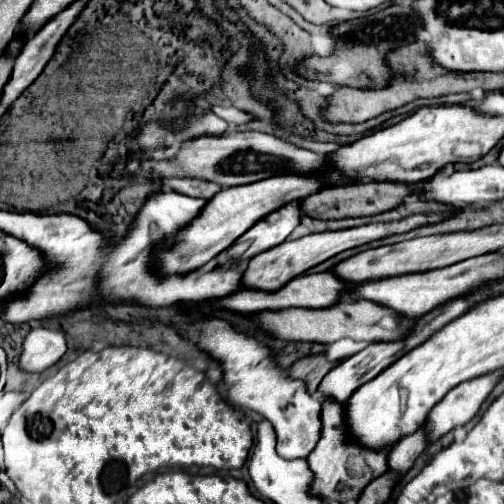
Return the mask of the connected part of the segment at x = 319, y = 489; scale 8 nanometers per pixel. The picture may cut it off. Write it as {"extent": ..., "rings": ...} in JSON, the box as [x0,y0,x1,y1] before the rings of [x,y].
{"extent":[307,399,393,501],"rings":[[[333,399],[323,401],[323,431],[321,439],[315,447],[315,451],[307,457],[307,463],[311,471],[315,473],[315,481],[311,491],[321,497],[329,497],[335,501],[349,501],[349,499],[359,499],[361,491],[379,475],[387,471],[387,459],[389,459],[389,449],[393,445],[383,447],[383,449],[367,449],[361,447],[347,431],[345,423],[345,403],[337,403]]]}

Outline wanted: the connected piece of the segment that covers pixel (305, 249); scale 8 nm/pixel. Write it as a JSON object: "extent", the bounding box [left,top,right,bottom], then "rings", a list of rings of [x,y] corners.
{"extent":[243,213,449,291],"rings":[[[417,213],[417,215],[409,215],[401,221],[391,221],[391,223],[375,223],[375,225],[363,225],[363,227],[355,227],[355,229],[343,229],[343,231],[325,231],[325,233],[315,233],[315,235],[307,235],[301,237],[297,241],[285,241],[273,249],[267,249],[259,255],[255,255],[249,261],[249,267],[245,271],[243,283],[249,289],[261,289],[261,291],[277,291],[279,287],[283,287],[287,281],[295,279],[297,275],[305,273],[307,269],[335,257],[341,251],[377,241],[377,239],[385,239],[391,235],[399,235],[399,233],[409,233],[417,227],[425,227],[425,225],[433,225],[439,223],[439,219],[447,219],[449,213]]]}

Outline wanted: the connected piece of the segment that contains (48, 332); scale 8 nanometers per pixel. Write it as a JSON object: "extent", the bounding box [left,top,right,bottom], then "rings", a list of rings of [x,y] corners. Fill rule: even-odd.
{"extent":[19,327,65,373],"rings":[[[45,327],[31,329],[25,337],[19,365],[23,371],[41,373],[61,359],[61,355],[65,353],[65,345],[65,331]]]}

